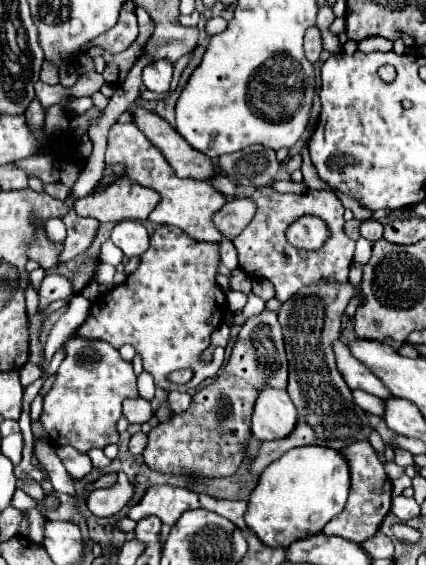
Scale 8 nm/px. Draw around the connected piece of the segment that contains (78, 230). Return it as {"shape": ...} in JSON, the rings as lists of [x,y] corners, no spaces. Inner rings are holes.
{"shape":[[[73,209],[67,211],[67,215],[63,217],[63,223],[67,227],[67,239],[63,241],[63,251],[57,257],[57,265],[65,265],[73,257],[85,253],[99,229],[99,223],[95,219],[79,217],[75,215]]]}

